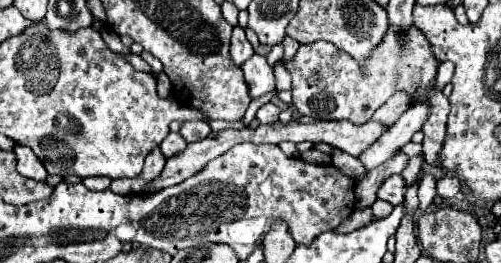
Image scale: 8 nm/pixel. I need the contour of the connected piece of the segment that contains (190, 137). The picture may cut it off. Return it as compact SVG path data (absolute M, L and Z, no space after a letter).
M183 122L179 134L185 138L185 142L197 142L211 134L211 128L207 122Z

